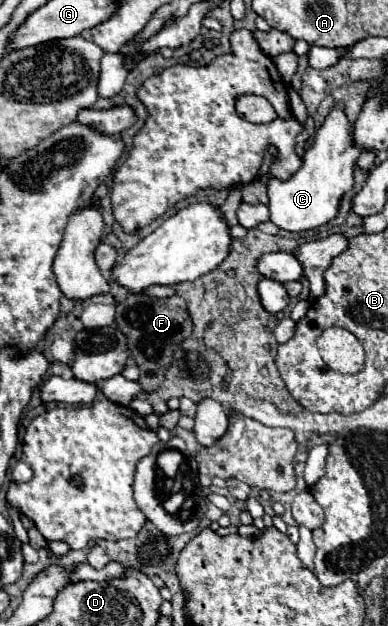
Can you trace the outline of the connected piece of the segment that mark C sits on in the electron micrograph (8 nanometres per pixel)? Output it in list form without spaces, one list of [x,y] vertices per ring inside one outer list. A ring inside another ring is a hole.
[[[337,106],[329,112],[323,126],[315,134],[315,144],[303,154],[303,166],[293,174],[291,180],[281,182],[269,180],[269,210],[271,222],[287,232],[305,232],[331,222],[337,212],[341,198],[353,188],[353,168],[359,158],[359,148],[353,144],[349,122],[343,110]]]

